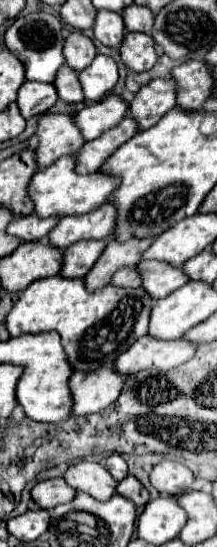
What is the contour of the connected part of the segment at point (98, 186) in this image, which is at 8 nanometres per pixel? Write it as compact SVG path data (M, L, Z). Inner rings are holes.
M64 155L60 157L54 165L48 169L38 169L30 181L28 193L36 205L34 213L38 217L50 217L50 215L82 215L88 213L102 203L108 201L108 195L120 185L120 179L114 175L104 175L102 171L96 171L92 175L80 175L74 171L76 157L74 155Z

